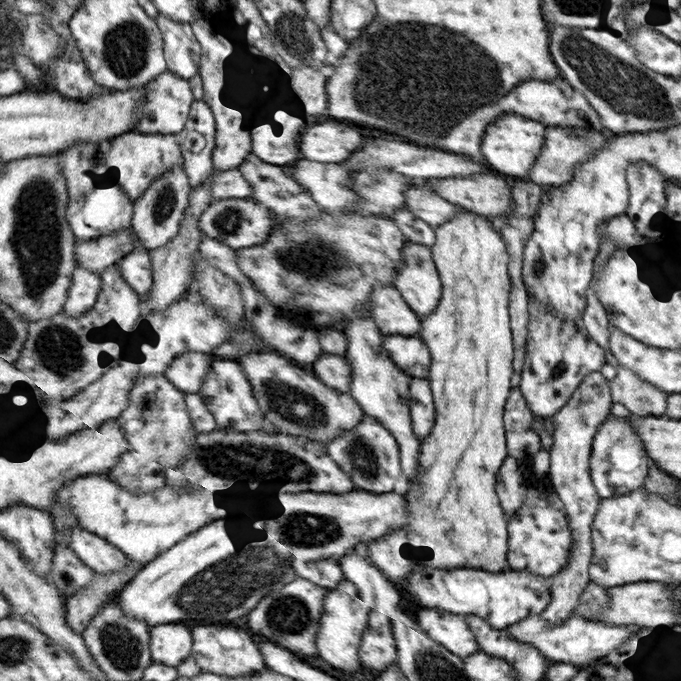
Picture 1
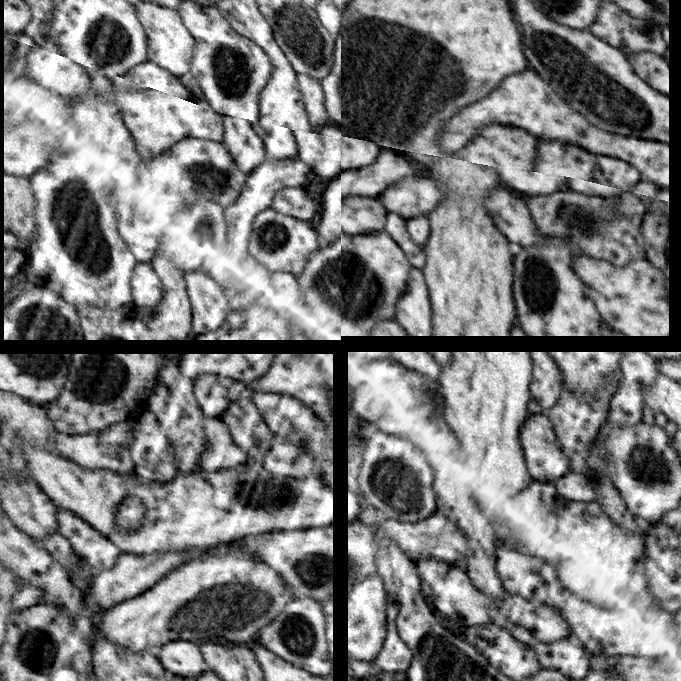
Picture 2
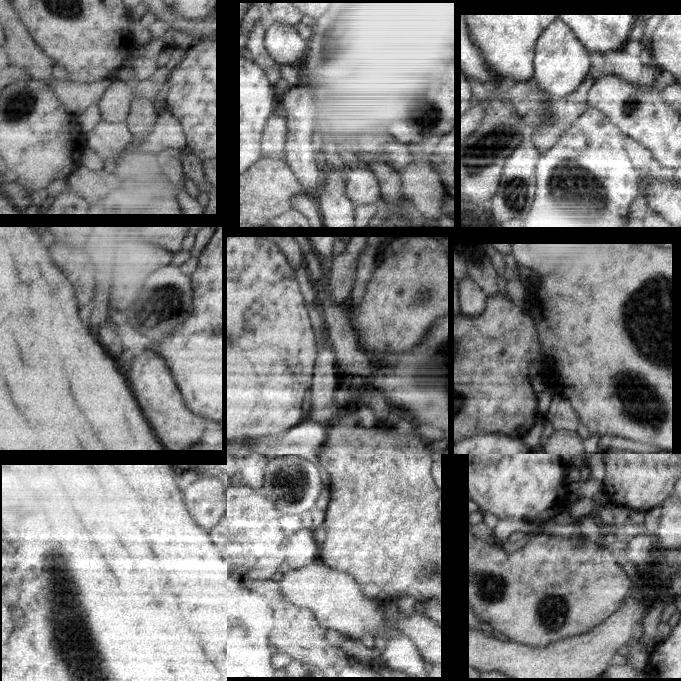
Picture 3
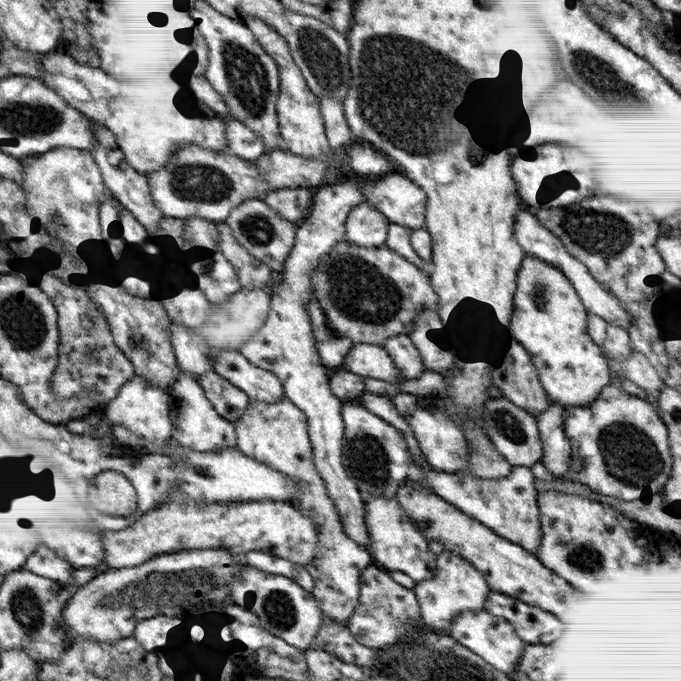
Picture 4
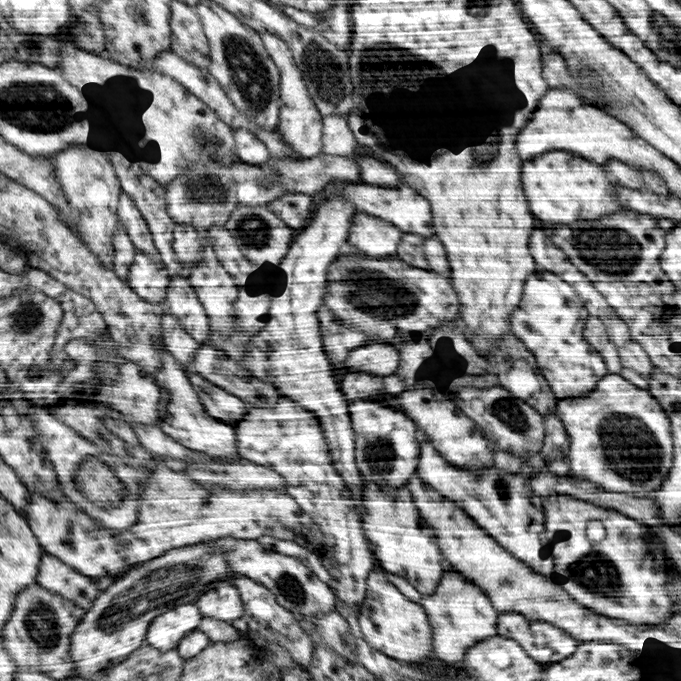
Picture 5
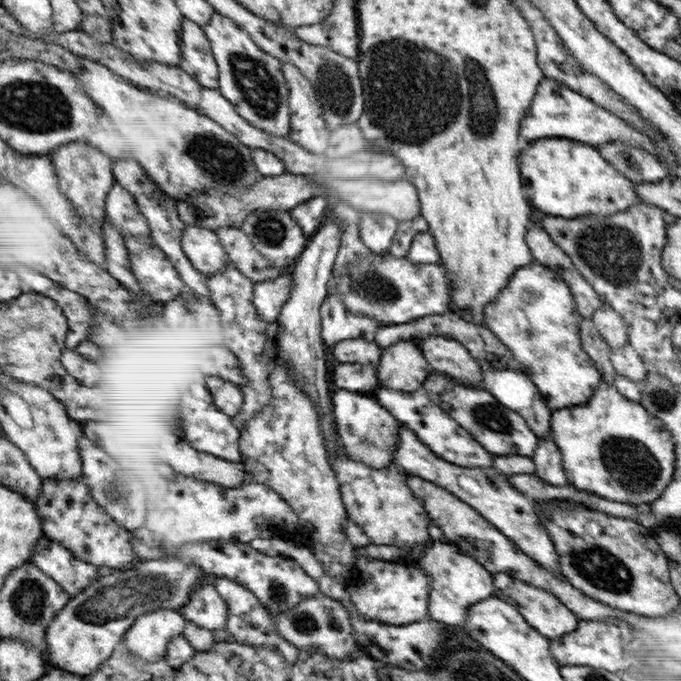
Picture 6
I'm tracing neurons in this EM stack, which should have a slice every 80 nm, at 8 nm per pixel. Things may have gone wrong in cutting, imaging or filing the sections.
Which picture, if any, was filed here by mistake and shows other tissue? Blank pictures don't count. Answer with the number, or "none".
3

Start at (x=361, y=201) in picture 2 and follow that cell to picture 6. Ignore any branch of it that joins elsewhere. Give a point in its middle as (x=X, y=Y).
(x=380, y=231)

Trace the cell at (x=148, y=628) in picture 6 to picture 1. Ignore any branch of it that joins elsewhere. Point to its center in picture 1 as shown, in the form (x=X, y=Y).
(x=170, y=644)

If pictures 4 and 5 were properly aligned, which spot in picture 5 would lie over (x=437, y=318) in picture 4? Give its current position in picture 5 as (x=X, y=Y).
(x=450, y=318)

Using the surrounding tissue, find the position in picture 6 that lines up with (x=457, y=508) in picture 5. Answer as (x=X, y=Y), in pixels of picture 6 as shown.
(x=444, y=489)

